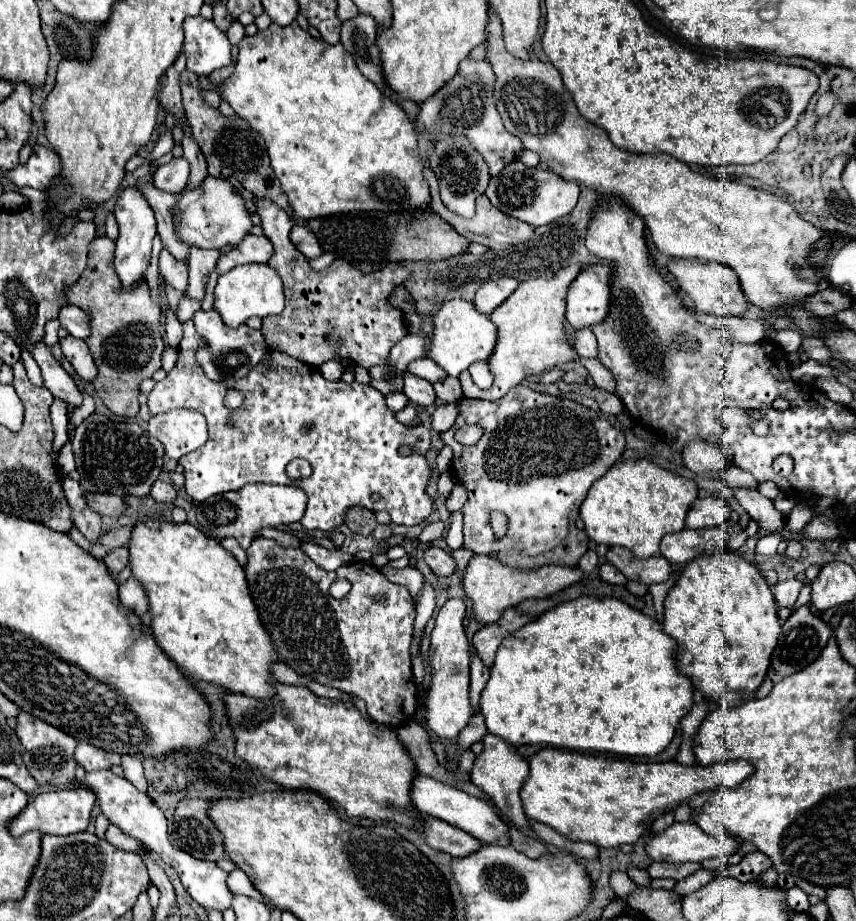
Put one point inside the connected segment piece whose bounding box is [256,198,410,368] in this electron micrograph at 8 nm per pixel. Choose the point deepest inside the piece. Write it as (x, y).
(353, 306)

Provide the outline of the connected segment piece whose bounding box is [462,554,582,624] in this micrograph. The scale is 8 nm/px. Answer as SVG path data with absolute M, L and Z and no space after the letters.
M474 554L472 560L468 562L466 574L462 578L462 586L464 586L466 594L472 598L472 606L474 606L472 618L482 624L492 624L498 618L502 618L506 608L516 606L528 598L552 596L552 594L580 582L580 578L582 578L582 570L576 566L550 564L550 566L540 566L536 570L520 570L520 568L510 568L510 566L502 564L494 556Z

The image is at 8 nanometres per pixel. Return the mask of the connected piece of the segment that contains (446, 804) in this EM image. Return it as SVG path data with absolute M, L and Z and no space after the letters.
M420 774L412 784L412 802L418 808L418 812L440 818L440 820L444 820L456 828L462 828L464 832L470 832L474 838L478 838L482 842L498 844L498 846L510 846L508 824L498 816L494 806L490 806L488 802L484 802L480 798L466 794L464 790L458 790L450 784L444 784L444 782L438 782L434 778Z

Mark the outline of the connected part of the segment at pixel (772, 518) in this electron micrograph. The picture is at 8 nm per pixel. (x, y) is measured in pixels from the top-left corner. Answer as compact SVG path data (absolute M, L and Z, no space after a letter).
M734 488L734 498L738 504L758 522L760 528L774 532L786 524L786 516L776 512L772 506L772 500L762 496L758 490L748 490L748 488Z

